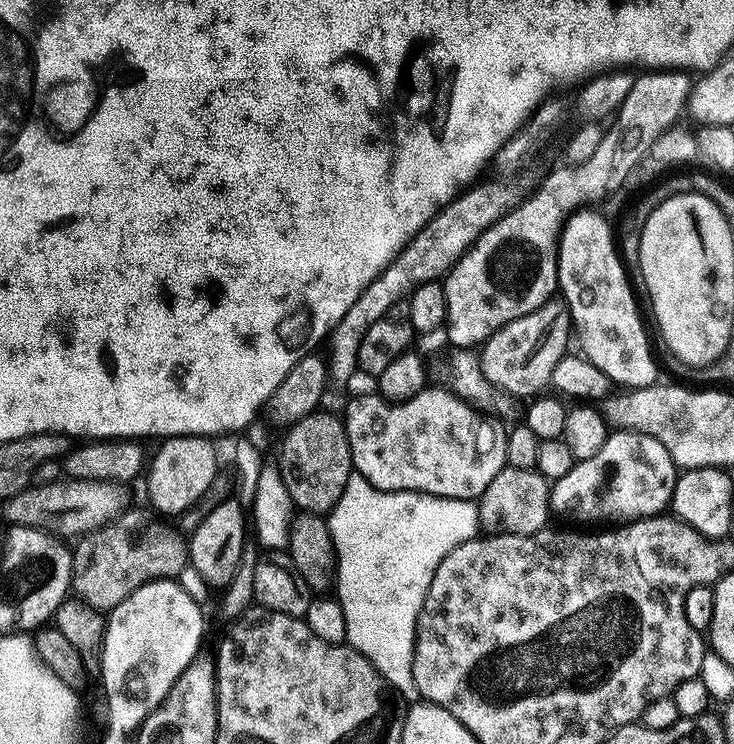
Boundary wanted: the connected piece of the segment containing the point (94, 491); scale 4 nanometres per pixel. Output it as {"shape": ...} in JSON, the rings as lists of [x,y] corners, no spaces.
{"shape":[[[61,478],[55,480],[53,484],[29,486],[25,492],[19,492],[13,500],[9,500],[3,505],[4,516],[9,520],[7,523],[12,526],[39,528],[45,532],[51,532],[60,538],[69,538],[68,536],[79,538],[94,531],[95,528],[102,527],[103,524],[109,524],[121,512],[125,511],[124,492],[125,489],[117,483]]]}

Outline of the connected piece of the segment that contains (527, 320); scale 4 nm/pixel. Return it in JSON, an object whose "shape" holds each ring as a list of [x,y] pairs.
{"shape":[[[560,302],[546,303],[538,311],[502,326],[484,341],[478,352],[482,374],[493,389],[501,388],[512,396],[535,397],[551,385],[555,366],[569,351],[568,332],[570,336],[567,307]]]}

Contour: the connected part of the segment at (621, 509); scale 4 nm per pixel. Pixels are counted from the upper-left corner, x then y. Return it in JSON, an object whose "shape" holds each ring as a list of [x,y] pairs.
{"shape":[[[626,431],[628,440],[612,440],[612,444],[604,444],[594,458],[586,458],[575,464],[560,480],[551,485],[552,507],[560,510],[565,508],[573,512],[580,520],[620,520],[616,522],[631,522],[644,520],[648,516],[659,516],[672,503],[675,484],[678,477],[678,465],[673,460],[673,454],[665,445],[658,441],[652,444],[650,440],[636,440],[636,431]]]}

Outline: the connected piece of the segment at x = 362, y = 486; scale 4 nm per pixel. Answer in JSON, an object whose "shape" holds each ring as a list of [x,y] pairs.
{"shape":[[[354,474],[346,482],[346,490],[342,490],[342,498],[338,498],[338,502],[332,508],[327,521],[328,529],[332,535],[332,547],[336,553],[334,592],[342,606],[342,614],[346,614],[347,643],[355,648],[357,652],[361,652],[375,666],[380,677],[384,679],[385,685],[393,693],[400,692],[401,697],[399,696],[399,699],[401,701],[419,701],[421,694],[416,689],[414,666],[412,665],[414,650],[416,649],[416,623],[420,621],[420,611],[424,605],[424,599],[430,590],[430,582],[434,578],[436,567],[440,565],[442,558],[446,558],[446,554],[450,554],[450,550],[454,550],[462,542],[473,539],[481,531],[479,507],[470,500],[451,500],[445,496],[428,496],[424,492],[383,492],[382,489],[376,488],[366,478]]]}

